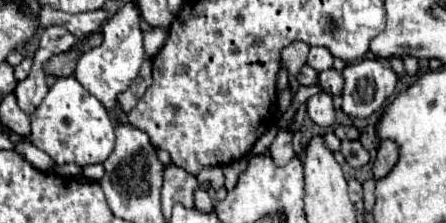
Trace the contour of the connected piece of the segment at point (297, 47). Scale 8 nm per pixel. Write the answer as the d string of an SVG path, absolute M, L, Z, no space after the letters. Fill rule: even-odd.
M295 41L281 51L283 67L289 71L289 86L293 94L296 94L299 89L297 73L307 63L307 53L309 53L309 45L303 41Z

